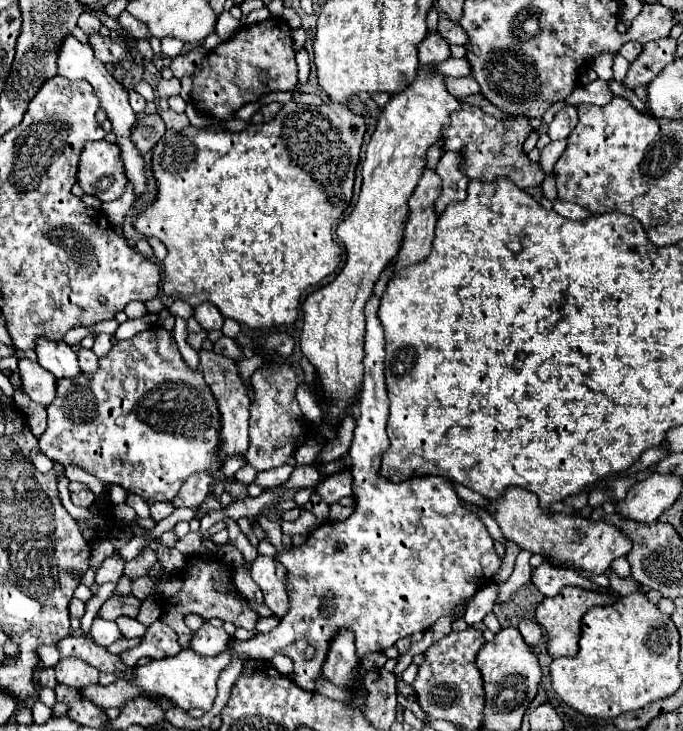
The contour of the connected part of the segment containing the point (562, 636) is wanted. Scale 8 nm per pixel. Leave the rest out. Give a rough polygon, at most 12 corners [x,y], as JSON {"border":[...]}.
{"border":[[565,586],[537,608],[553,658],[575,656],[583,616],[617,592]]}

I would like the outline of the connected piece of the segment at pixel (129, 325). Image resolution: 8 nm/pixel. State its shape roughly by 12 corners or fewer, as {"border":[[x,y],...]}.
{"border":[[155,314],[127,320],[117,328],[117,340],[131,338],[157,322]]}

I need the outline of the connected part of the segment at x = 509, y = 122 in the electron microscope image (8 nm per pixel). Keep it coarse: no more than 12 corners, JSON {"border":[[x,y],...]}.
{"border":[[461,104],[441,132],[443,152],[463,156],[469,178],[507,176],[541,186],[523,152],[523,114],[499,120]]}

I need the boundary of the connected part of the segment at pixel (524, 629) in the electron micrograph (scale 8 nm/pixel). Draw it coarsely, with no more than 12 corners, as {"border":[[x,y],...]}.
{"border":[[528,618],[519,622],[519,632],[529,646],[545,638],[541,626]]}

